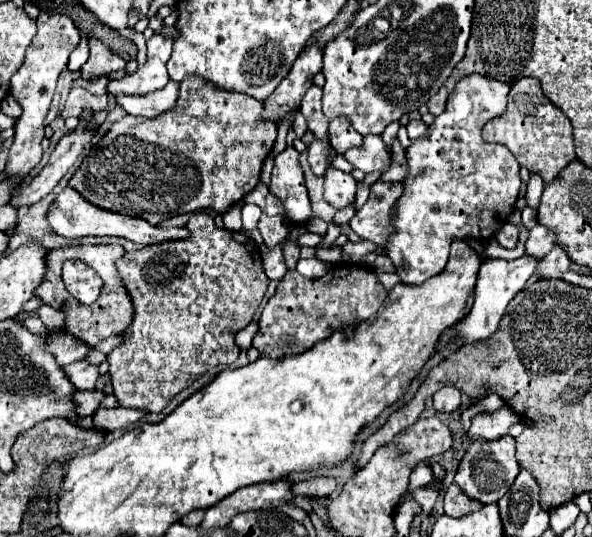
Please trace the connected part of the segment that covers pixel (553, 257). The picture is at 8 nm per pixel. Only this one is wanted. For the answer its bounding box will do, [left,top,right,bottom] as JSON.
[537,244,571,278]

